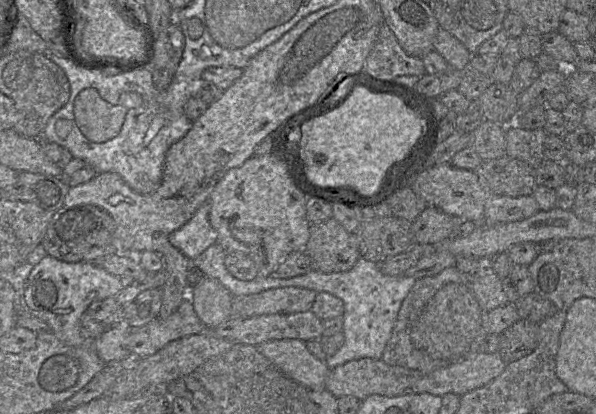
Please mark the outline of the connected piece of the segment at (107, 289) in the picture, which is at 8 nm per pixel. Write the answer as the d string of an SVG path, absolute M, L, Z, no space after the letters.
M46 255L16 291L17 314L27 313L40 318L60 341L80 346L87 341L81 335L80 320L88 306L94 301L115 297L122 289L120 277L92 262L70 263Z

